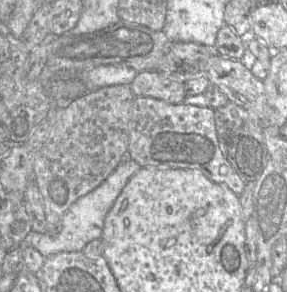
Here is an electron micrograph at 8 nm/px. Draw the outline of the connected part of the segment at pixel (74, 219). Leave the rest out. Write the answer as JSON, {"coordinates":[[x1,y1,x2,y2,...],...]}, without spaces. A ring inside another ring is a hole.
{"coordinates":[[130,158,121,161,114,171,95,189,78,198,65,212,62,219,62,229,56,236,47,233,31,231,19,244,21,247,32,246,45,258,59,252,81,251,87,243,95,239,101,239,104,220,113,206,115,200,121,193,128,180,141,168,141,166]]}

